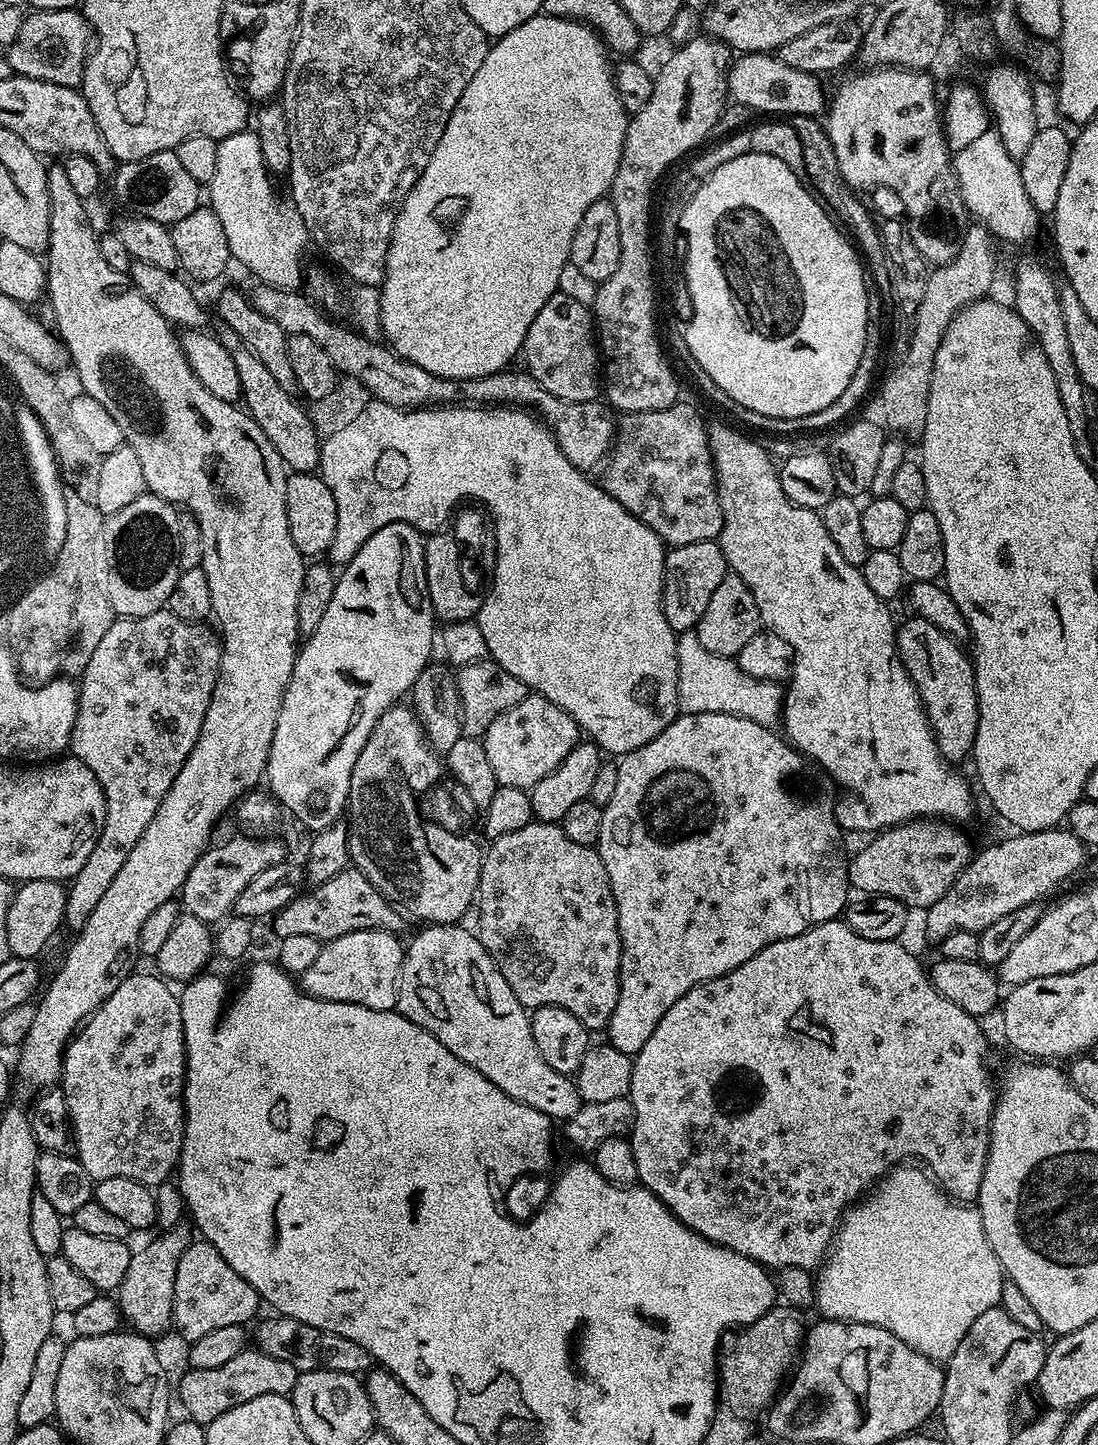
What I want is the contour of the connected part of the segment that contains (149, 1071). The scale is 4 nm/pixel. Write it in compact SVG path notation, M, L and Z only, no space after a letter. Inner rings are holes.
M133 974L98 1006L96 1011L84 1021L76 1035L68 1041L68 1049L64 1052L64 1069L60 1072L62 1091L68 1107L68 1118L72 1121L72 1134L74 1137L74 1155L76 1159L86 1166L86 1174L90 1174L92 1181L105 1180L106 1178L130 1178L139 1184L155 1186L163 1184L168 1176L177 1171L180 1163L180 1151L184 1141L184 1072L188 1068L188 1059L184 1049L184 1031L182 1030L182 1010L180 1009L180 997L174 991L167 988L159 975L139 976Z

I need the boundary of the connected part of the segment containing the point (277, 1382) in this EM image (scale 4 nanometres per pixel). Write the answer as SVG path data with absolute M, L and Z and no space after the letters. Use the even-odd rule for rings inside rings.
M246 1350L238 1354L238 1358L230 1358L230 1362L214 1370L188 1368L180 1380L183 1415L195 1424L207 1426L214 1422L214 1418L218 1418L218 1414L226 1414L226 1410L234 1410L234 1406L242 1406L242 1402L262 1398L262 1394L291 1397L297 1375L290 1362L282 1362L282 1358L270 1358L270 1354L259 1350Z

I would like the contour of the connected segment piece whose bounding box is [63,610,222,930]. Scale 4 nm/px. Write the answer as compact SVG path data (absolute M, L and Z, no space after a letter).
M167 610L146 614L145 616L113 619L110 630L106 630L102 642L98 642L98 647L95 648L94 654L90 654L90 662L86 662L84 671L79 677L78 695L76 697L78 710L74 718L70 752L76 759L81 760L83 764L90 766L90 774L94 774L94 778L98 778L98 786L102 786L102 794L104 795L106 818L104 819L102 830L94 842L94 850L90 850L90 858L86 858L82 870L78 870L78 874L73 876L67 885L68 897L64 907L63 923L65 925L69 924L72 930L80 929L86 922L86 918L90 918L90 914L94 914L94 910L98 907L98 901L106 895L110 882L114 882L114 878L118 875L118 870L122 870L122 865L126 863L126 858L130 858L130 850L134 850L134 842L138 842L138 838L142 838L142 833L146 830L146 826L150 826L150 818L154 818L158 806L162 806L162 798L166 798L166 790L170 790L174 778L178 778L178 770L182 770L182 762L186 762L190 750L194 750L194 742L198 742L198 734L202 730L202 718L206 718L206 706L210 706L210 698L216 685L216 671L220 665L220 654L222 651L222 641L219 635L213 629L211 632L207 628L208 626L204 622L191 624Z

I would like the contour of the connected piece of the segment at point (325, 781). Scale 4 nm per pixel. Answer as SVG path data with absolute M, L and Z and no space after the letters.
M387 524L382 526L382 530L370 534L370 538L362 542L362 546L356 551L352 561L343 565L342 571L337 575L334 598L330 598L330 606L326 606L326 614L322 614L322 622L318 622L318 630L314 630L311 636L299 645L292 677L282 698L282 710L278 714L274 742L270 746L266 784L269 784L267 787L281 809L285 813L293 812L306 827L312 828L313 833L332 826L345 815L350 790L350 774L354 770L354 762L358 762L358 754L362 754L362 746L366 746L366 738L370 738L378 718L382 718L382 714L386 714L388 708L399 705L403 701L400 700L403 696L405 699L411 693L418 674L433 659L432 644L434 648L434 641L438 636L438 621L433 613L430 594L426 586L424 546L425 541L421 533L411 528L409 524Z

